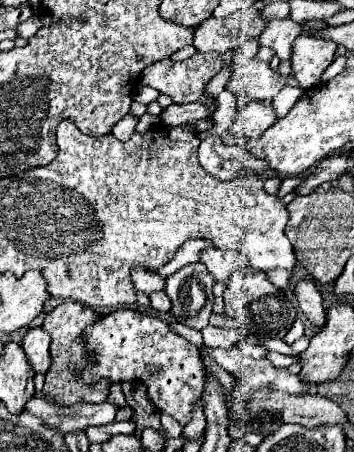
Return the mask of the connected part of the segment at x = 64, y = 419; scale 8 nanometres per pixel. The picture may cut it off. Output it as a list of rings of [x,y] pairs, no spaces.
[[[32,398],[26,404],[28,412],[42,418],[48,428],[58,428],[62,434],[74,430],[86,430],[94,424],[110,424],[118,408],[110,402],[102,404],[74,404],[74,406],[58,406],[44,398]]]

